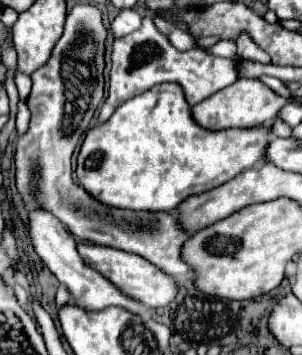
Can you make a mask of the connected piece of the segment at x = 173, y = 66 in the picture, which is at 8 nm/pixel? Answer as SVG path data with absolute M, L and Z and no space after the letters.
M143 17L141 29L121 37L121 39L115 39L111 59L113 59L113 67L111 67L111 75L109 75L109 95L99 111L99 117L97 117L99 125L105 123L115 113L115 109L123 101L127 101L127 97L137 97L143 91L151 89L153 85L179 83L185 89L187 103L197 105L203 99L211 97L213 93L221 91L223 87L227 87L239 79L239 65L235 65L231 59L209 55L203 49L177 51L171 45L169 37L155 27L153 17Z

